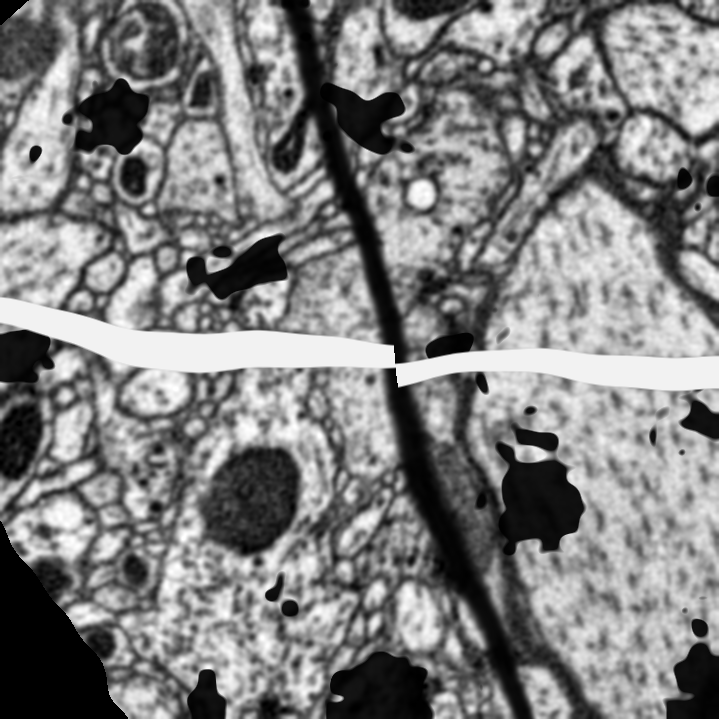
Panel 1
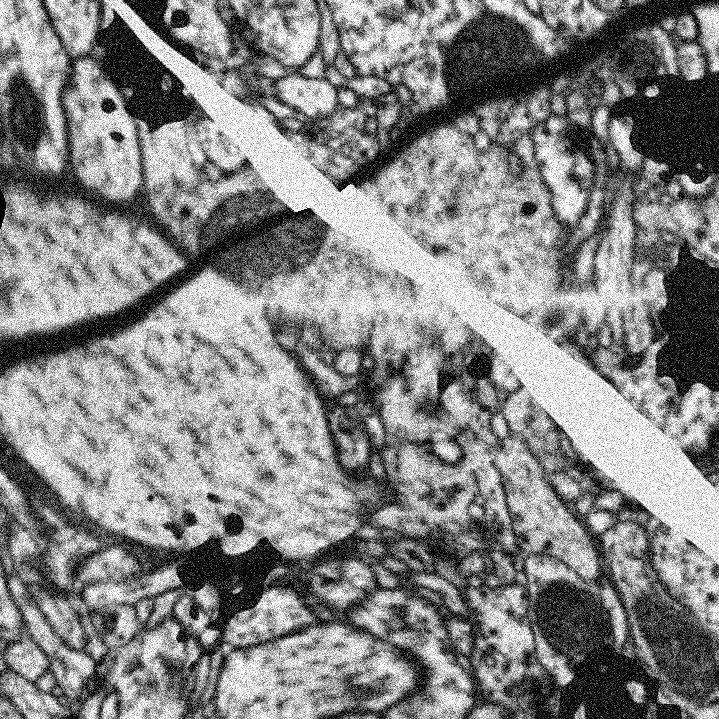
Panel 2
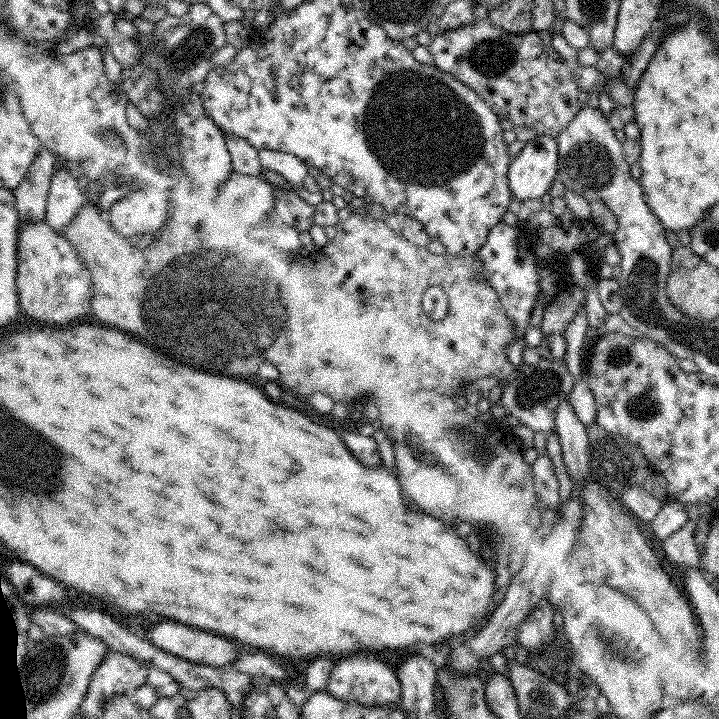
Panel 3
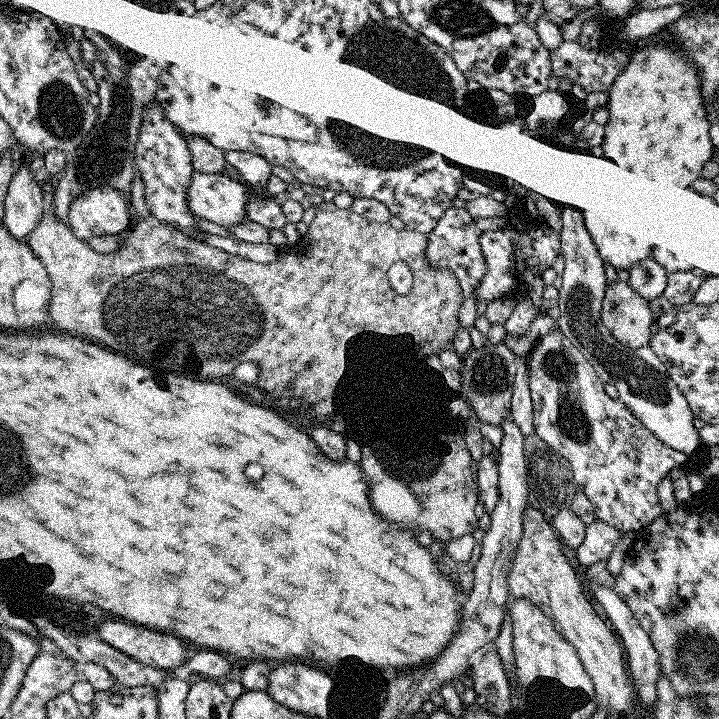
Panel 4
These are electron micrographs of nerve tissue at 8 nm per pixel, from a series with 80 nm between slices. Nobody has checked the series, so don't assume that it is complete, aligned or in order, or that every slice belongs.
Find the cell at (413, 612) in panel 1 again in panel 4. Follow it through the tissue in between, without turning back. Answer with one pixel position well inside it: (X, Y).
(215, 198)

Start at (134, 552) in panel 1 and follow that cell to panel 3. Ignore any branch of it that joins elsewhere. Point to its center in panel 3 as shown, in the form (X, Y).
(401, 1)

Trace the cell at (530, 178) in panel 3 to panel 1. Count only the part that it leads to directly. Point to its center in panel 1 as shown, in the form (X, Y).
(167, 390)

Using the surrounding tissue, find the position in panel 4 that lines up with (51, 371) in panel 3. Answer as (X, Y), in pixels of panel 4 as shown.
(2, 365)

